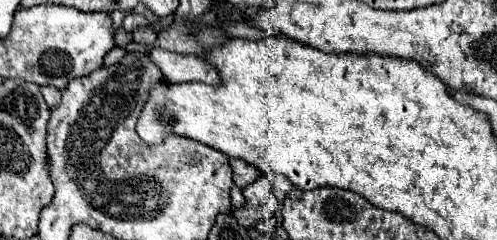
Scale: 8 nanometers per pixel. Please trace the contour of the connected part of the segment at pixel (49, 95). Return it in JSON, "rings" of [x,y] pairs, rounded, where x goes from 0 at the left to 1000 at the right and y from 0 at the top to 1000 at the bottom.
{"rings":[[[80,358],[80,383],[85,383],[85,400],[101,450],[121,425],[121,375],[109,375],[105,358]]]}

